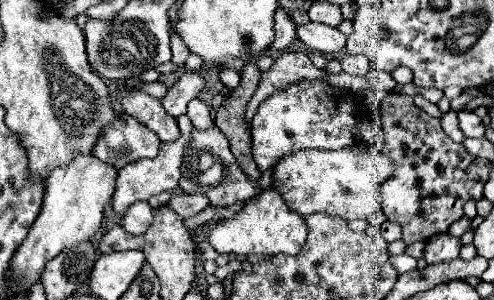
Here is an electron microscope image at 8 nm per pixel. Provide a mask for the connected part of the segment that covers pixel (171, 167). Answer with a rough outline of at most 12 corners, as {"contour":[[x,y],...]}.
{"contour":[[188,114],[177,119],[180,138],[162,144],[118,172],[112,208],[172,190],[180,180],[182,150],[190,142]]}

